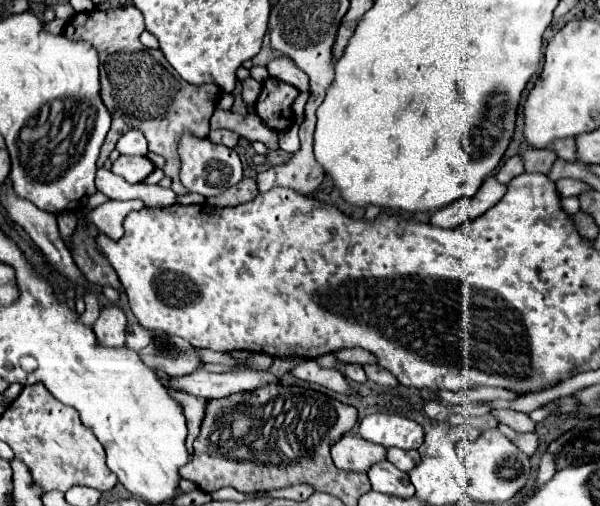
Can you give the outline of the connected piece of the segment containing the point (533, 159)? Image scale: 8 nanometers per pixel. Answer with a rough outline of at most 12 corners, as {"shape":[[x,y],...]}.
{"shape":[[528,148],[526,172],[548,174],[556,154],[552,150]]}

